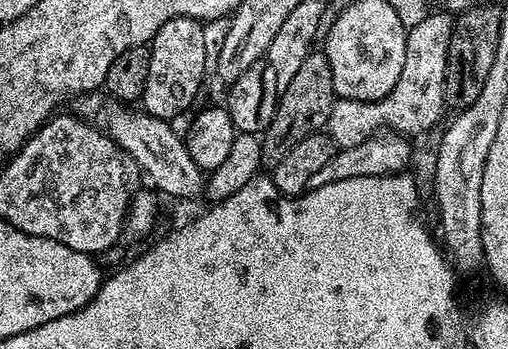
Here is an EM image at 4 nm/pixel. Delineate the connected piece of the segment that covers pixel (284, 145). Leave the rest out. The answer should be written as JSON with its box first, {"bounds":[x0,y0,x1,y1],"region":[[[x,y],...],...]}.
{"bounds":[261,52,335,168],"region":[[[310,52],[307,60],[299,67],[295,80],[281,91],[275,108],[275,116],[266,128],[261,139],[261,165],[272,168],[307,136],[324,131],[327,116],[331,113],[331,104],[335,97],[335,79],[331,76],[331,64],[324,52]]]}

